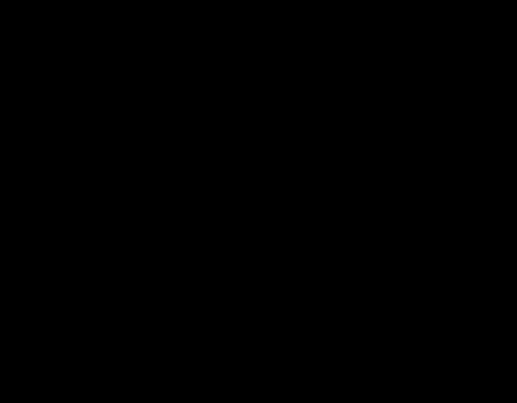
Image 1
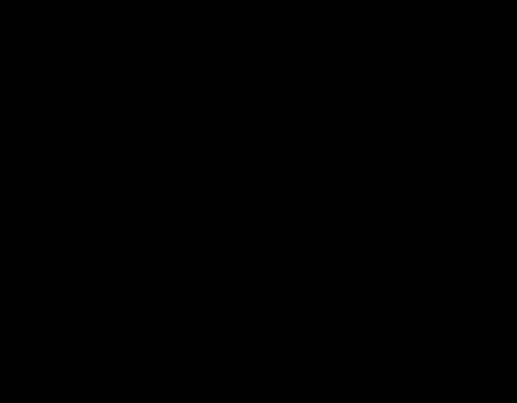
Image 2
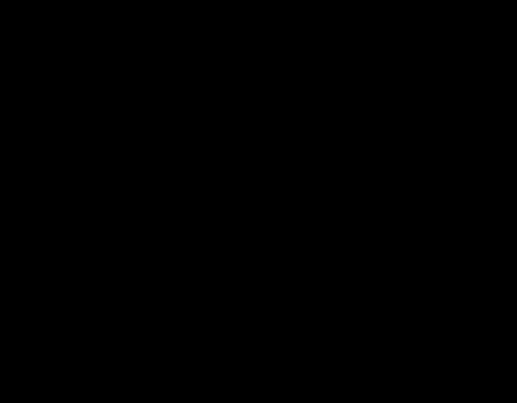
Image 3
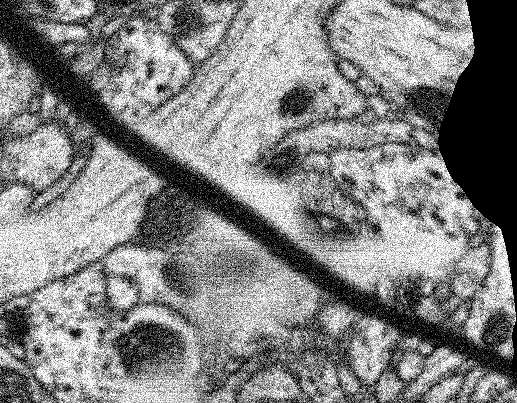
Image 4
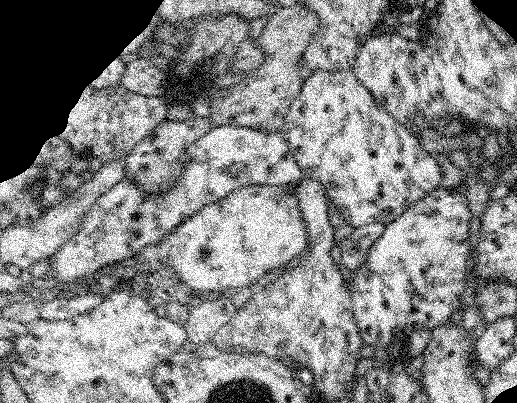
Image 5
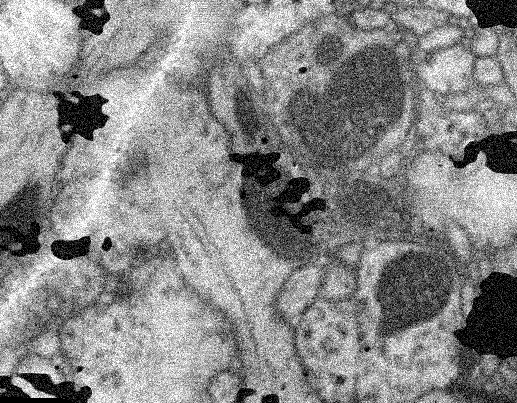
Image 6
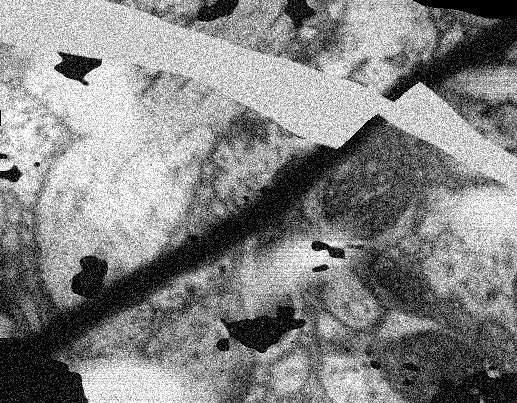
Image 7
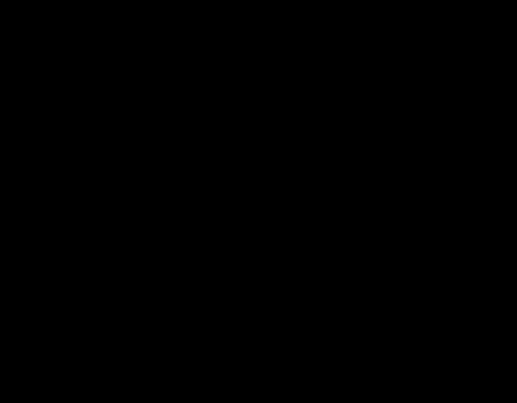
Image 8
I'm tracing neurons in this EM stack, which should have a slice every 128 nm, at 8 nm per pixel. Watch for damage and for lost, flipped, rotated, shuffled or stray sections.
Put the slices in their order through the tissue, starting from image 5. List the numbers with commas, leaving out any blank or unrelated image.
5, 7, 6, 4

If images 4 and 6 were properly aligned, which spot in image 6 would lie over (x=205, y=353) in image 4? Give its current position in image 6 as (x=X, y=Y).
(x=432, y=236)

